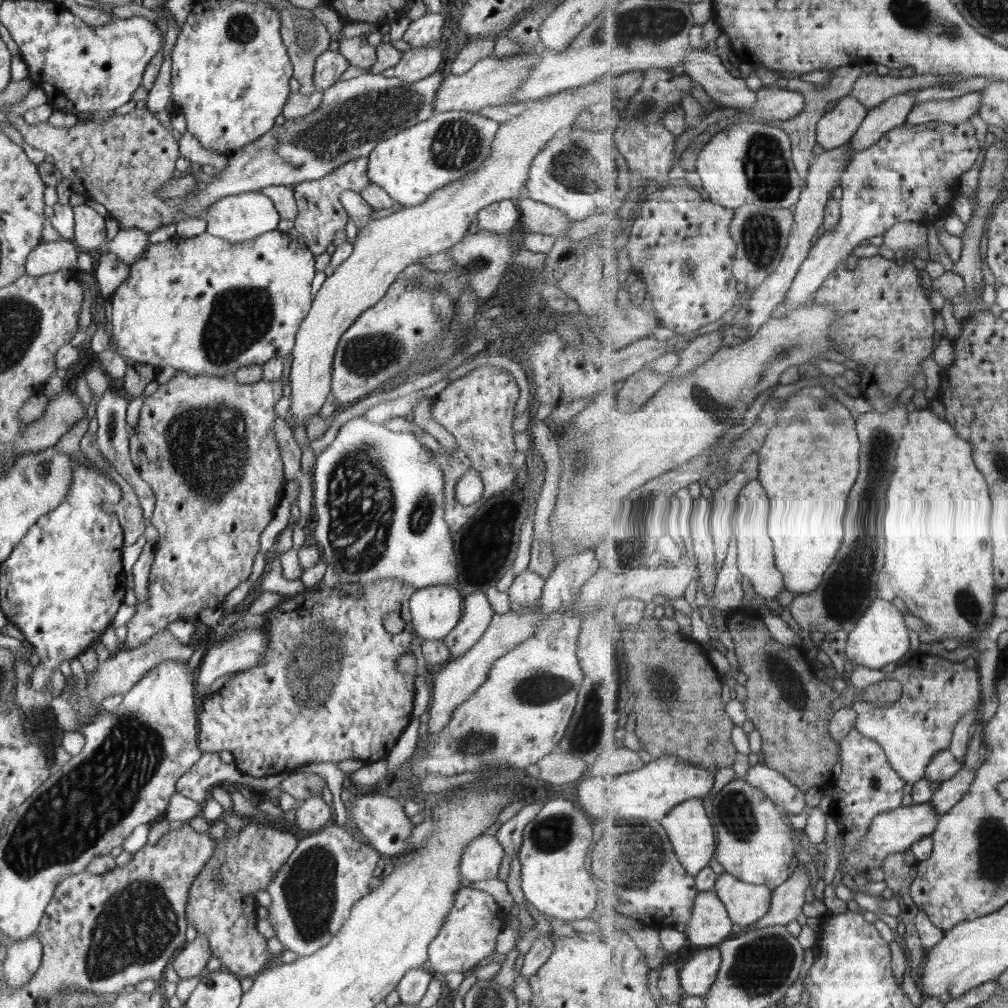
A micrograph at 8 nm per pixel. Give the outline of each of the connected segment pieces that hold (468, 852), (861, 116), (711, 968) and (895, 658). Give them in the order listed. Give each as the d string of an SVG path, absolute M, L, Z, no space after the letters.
M478 836L470 842L460 859L459 871L466 880L480 882L487 878L496 878L502 864L505 851L495 836Z
M860 97L841 98L833 111L819 122L819 142L827 149L836 149L851 142L869 117L871 108Z
M712 946L710 950L695 954L681 970L687 994L707 997L719 981L724 962L723 950Z
M880 597L868 610L858 626L848 634L846 654L854 664L860 663L875 669L884 668L892 662L899 664L912 650L912 629L906 614L893 601Z

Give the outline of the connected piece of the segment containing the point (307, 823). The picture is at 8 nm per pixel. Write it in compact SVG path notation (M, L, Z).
M322 794L304 801L296 812L296 824L302 830L300 833L316 834L316 831L324 828L332 818L330 809L331 807L324 802Z

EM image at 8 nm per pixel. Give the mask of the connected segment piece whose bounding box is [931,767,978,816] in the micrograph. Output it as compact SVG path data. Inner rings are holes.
M965 767L958 775L942 784L936 796L931 801L944 816L952 812L964 798L968 797L978 778L978 771Z

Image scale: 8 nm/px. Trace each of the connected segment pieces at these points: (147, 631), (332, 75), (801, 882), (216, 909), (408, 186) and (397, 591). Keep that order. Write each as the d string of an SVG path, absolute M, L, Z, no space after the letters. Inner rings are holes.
M178 371L170 382L159 385L152 395L145 398L140 416L140 426L137 435L129 436L129 451L131 461L138 474L150 485L156 497L155 509L150 518L159 532L159 539L154 545L154 563L150 569L148 578L148 599L136 604L136 612L127 622L127 636L122 647L126 649L136 648L150 640L155 634L166 631L167 626L180 620L195 618L204 608L216 608L222 606L224 598L237 586L244 583L252 574L254 556L259 551L259 540L262 531L268 526L275 513L280 494L285 487L284 467L278 450L278 441L274 432L276 413L274 406L282 395L282 380L264 381L260 379L254 384L242 384L232 375L226 377L210 377L191 375L185 371Z
M328 49L319 54L316 57L313 72L313 83L316 86L316 91L323 93L330 88L346 72L349 65L339 50Z
M800 866L784 885L774 890L773 910L770 910L762 921L752 926L752 929L789 925L800 918L808 900L806 892L812 882L808 872L802 868L803 866Z
M250 820L238 831L228 828L224 837L214 847L214 855L192 883L186 904L186 922L198 933L205 934L212 956L219 956L222 969L234 973L239 979L254 978L267 968L272 953L266 945L267 939L258 931L256 901L257 890L267 890L272 877L281 870L297 848L297 840L290 831L263 826Z
M473 111L434 112L424 122L379 142L371 150L367 157L369 182L381 186L404 207L418 206L434 191L476 170L490 156L500 125Z
M328 565L325 576L320 583L311 588L306 588L303 593L298 594L296 597L288 597L288 600L281 602L279 606L270 608L269 612L266 612L269 625L264 630L269 638L269 644L267 644L267 651L263 654L263 659L256 666L250 667L249 670L233 673L228 683L212 695L206 697L205 700L199 701L197 721L199 724L199 747L201 751L219 753L221 750L228 750L235 758L236 770L242 775L253 776L253 778L274 776L279 773L282 774L286 770L292 772L310 762L333 762L338 764L342 760L353 758L363 760L366 764L369 764L387 758L392 747L400 738L402 731L414 717L413 700L416 675L398 670L397 658L401 657L402 653L412 653L410 643L412 638L417 636L409 609L409 600L416 588L406 585L402 581L384 579L370 585L360 585L364 588L364 595L356 597L356 595L350 593L345 595L342 591L335 588L335 586L340 586L338 581L340 581L340 578L334 573L332 566ZM390 612L400 612L401 617L404 619L404 629L398 632L398 634L388 633L382 624L384 618Z

